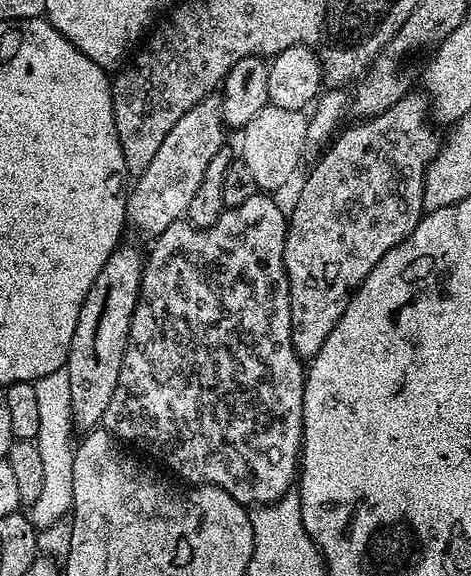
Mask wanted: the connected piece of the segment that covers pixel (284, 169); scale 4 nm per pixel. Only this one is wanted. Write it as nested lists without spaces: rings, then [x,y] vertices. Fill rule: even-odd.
[[[266,105],[247,121],[247,125],[240,132],[241,155],[240,162],[251,169],[255,177],[255,185],[262,192],[276,192],[276,187],[281,187],[297,171],[301,163],[301,154],[306,154],[305,138],[307,137],[307,125],[309,124],[305,111],[292,111],[291,109],[279,109],[272,105]]]

